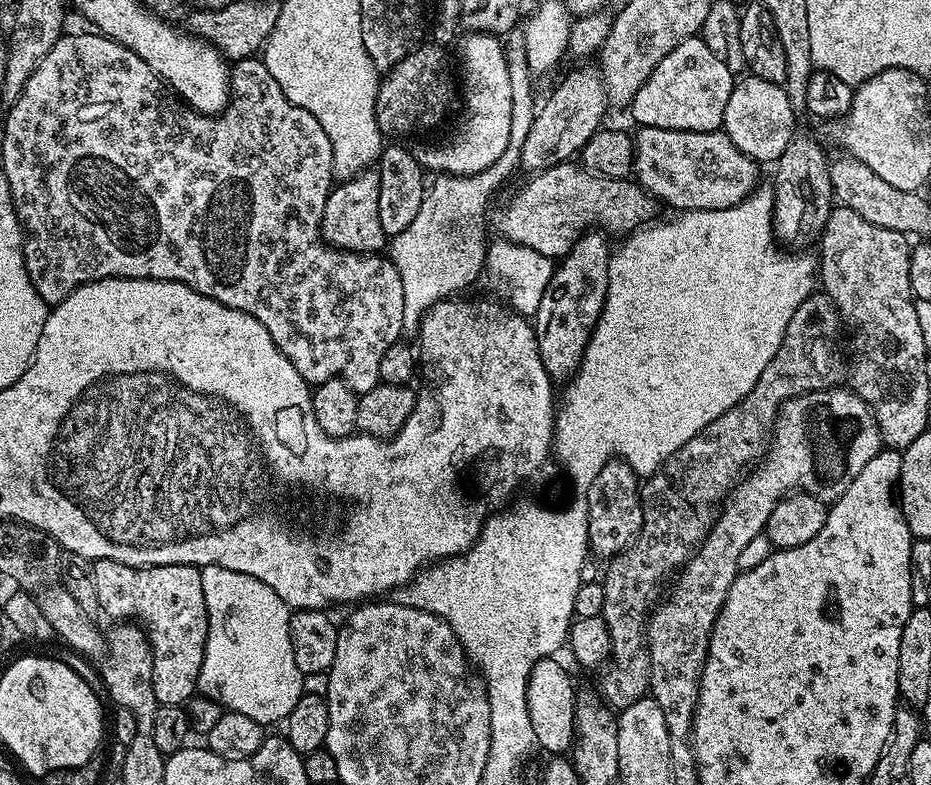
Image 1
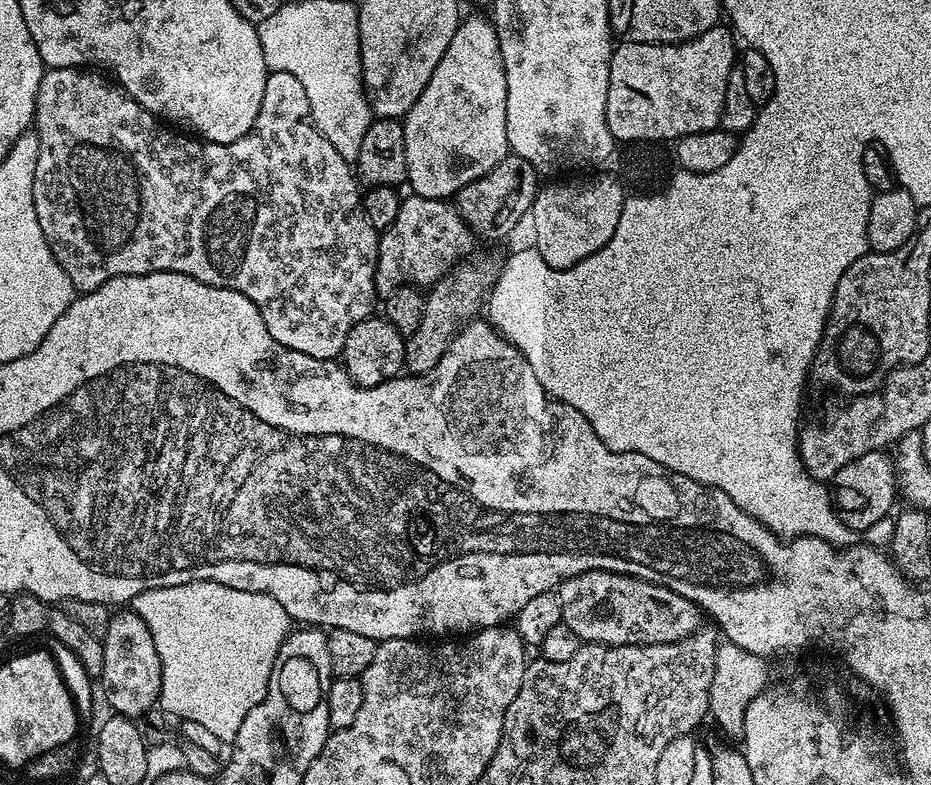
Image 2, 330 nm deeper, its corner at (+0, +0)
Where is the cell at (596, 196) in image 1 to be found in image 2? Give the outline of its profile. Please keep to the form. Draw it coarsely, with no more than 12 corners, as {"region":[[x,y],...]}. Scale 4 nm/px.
{"region":[[401,199],[379,233],[376,295],[431,286],[473,255],[447,199]]}

